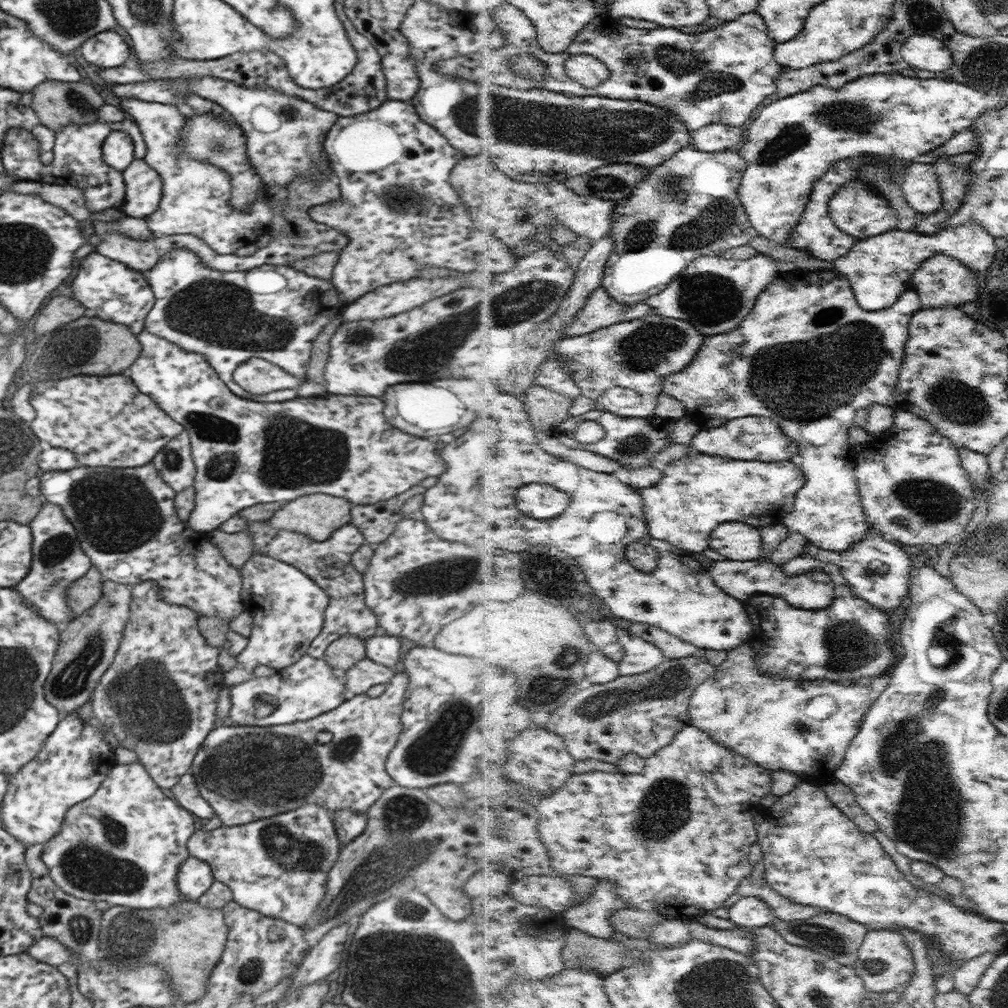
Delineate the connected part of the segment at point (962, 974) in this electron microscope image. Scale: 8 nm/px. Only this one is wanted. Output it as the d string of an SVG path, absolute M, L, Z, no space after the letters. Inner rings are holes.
M996 948L995 952L984 952L982 956L964 961L962 966L953 971L954 989L968 996L976 988L981 976L999 954L1000 949Z

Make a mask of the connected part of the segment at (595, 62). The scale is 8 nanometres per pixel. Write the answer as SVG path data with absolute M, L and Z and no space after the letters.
M592 53L572 55L567 62L567 71L588 88L599 87L611 77L610 67Z

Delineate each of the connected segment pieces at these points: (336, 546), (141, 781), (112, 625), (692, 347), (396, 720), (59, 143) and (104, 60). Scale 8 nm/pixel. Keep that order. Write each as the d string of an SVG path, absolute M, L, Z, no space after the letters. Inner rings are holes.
M269 520L250 521L247 530L253 536L253 553L265 554L295 566L308 575L317 586L329 595L328 607L324 616L321 633L311 642L307 655L323 658L328 646L342 635L351 634L362 639L374 636L378 628L376 615L365 602L363 575L351 563L351 554L360 546L367 544L364 535L352 523L336 529L328 540L312 540L299 532L274 528Z
M136 761L113 764L105 769L107 775L98 790L86 800L68 809L60 833L44 843L41 860L54 884L64 892L94 903L104 900L112 906L126 906L142 910L167 909L187 902L179 894L179 868L188 860L188 839L194 834L196 816L166 797L148 774L145 766Z
M112 580L102 581L102 598L84 615L74 618L59 635L60 645L43 684L45 699L64 715L75 712L89 700L100 677L114 661L123 631L130 620L134 586Z
M652 312L640 320L614 324L584 336L565 336L555 344L555 353L565 358L583 395L597 400L602 410L626 417L655 418L665 380L695 362L707 337L690 321Z
M401 671L396 672L396 674L387 682L385 691L378 697L372 698L366 693L361 695L355 695L351 699L346 699L338 708L334 710L324 712L320 716L311 720L306 720L302 722L296 722L291 724L282 724L276 727L248 727L248 726L237 726L231 723L219 723L216 728L214 728L206 740L200 746L196 756L194 757L194 762L192 766L187 770L188 774L193 776L196 781L196 786L200 796L204 797L204 800L208 801L208 804L212 806L215 812L215 816L218 816L222 821L222 826L232 827L241 824L248 824L254 820L260 820L264 818L270 818L271 816L276 816L284 812L290 812L291 810L296 810L306 804L318 804L323 805L324 808L329 810L330 816L333 819L335 813L339 810L353 810L353 812L359 812L359 814L365 814L367 810L384 794L387 788L390 788L394 782L392 777L387 773L385 769L385 762L387 756L390 754L392 748L398 742L398 737L402 730L404 730L404 725L402 725L402 711L403 702L405 699L405 692L408 688L408 675ZM319 732L330 732L332 734L332 739L326 744L320 744L316 741L316 735Z
M130 118L120 122L96 122L86 126L72 124L64 126L60 132L55 132L53 161L45 166L40 164L22 164L14 166L14 152L2 152L4 169L10 177L18 177L20 181L32 181L50 185L74 186L82 190L86 200L86 208L90 212L102 212L108 208L117 208L125 202L125 183L120 171L112 169L104 162L102 146L106 136L120 131L128 134L133 141L133 151L136 159L143 159L147 153L141 131Z
M113 30L99 32L91 36L82 43L80 52L88 62L101 69L116 68L128 64L130 54L124 38Z

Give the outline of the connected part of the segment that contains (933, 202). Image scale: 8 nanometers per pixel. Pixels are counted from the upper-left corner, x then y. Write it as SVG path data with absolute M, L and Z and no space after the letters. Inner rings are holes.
M918 160L911 164L903 191L909 203L924 215L932 214L943 206L942 184L932 164Z

